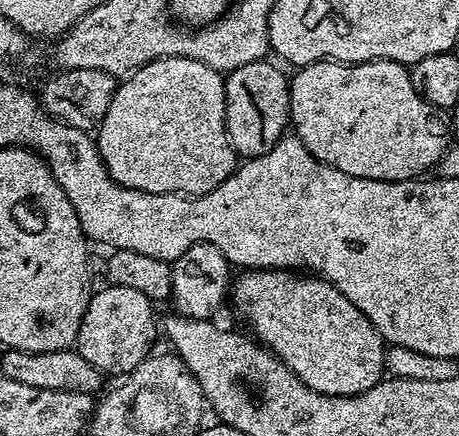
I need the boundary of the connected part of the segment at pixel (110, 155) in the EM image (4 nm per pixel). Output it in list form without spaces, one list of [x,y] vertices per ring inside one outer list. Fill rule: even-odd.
[[[187,57],[151,60],[118,82],[101,126],[96,128],[95,142],[109,176],[127,189],[186,197],[211,193],[239,166],[239,156],[229,144],[225,128],[225,75]]]

